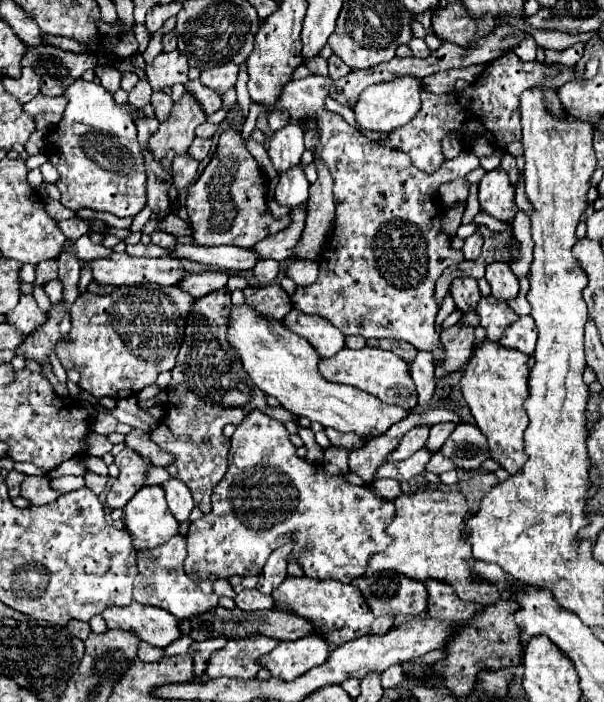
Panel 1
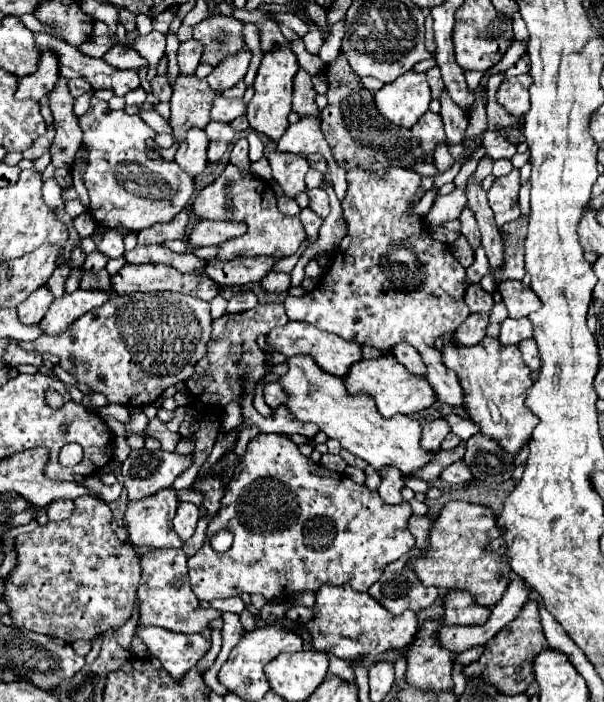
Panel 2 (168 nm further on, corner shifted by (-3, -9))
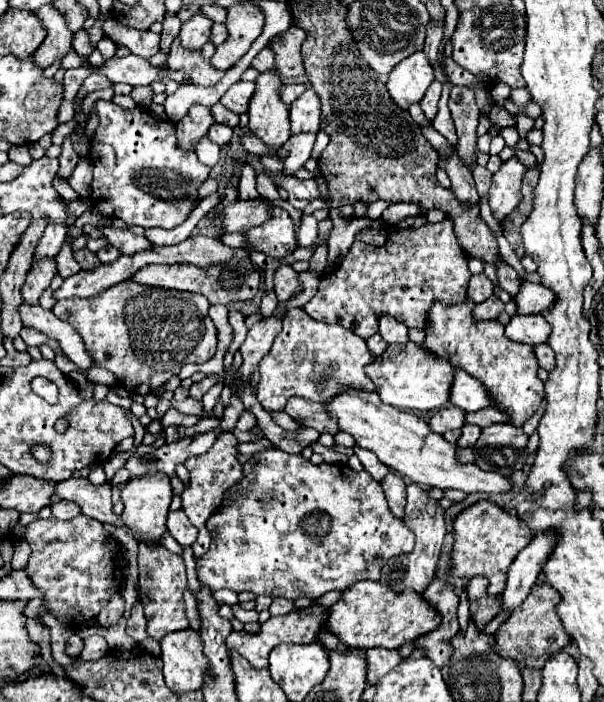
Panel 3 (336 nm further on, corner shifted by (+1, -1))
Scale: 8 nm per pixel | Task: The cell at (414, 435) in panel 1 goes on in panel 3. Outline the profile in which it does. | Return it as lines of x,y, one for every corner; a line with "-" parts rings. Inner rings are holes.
447,406
439,412
433,414
433,418
429,420
429,426
431,430
439,432
439,434
445,434
447,430
455,430
455,428
463,428
465,424
465,410
461,410
459,406

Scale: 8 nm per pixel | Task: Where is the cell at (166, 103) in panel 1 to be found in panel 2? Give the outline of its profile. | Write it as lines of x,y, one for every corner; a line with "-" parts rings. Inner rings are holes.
163,58
163,60
159,62
157,76
151,80
153,94
159,98
159,102
169,102
169,98
171,98
171,86
169,86
165,74
167,74
167,58

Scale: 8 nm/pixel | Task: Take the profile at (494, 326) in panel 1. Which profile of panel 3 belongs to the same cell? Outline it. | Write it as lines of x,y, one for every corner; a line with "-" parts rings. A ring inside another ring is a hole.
513,316
505,326
505,334
509,340
537,346
549,340
549,326
543,316

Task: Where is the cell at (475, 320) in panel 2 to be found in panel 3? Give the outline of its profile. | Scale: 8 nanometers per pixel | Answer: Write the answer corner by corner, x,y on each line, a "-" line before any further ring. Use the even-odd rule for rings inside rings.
491,296
489,300
477,304
473,314
479,316
481,320
497,320
497,316
503,312
503,308
505,308
505,304
497,296

